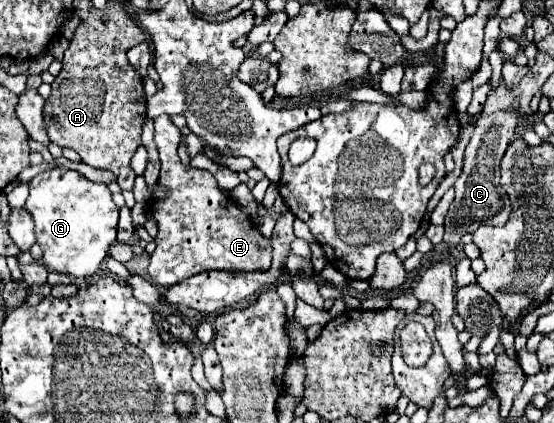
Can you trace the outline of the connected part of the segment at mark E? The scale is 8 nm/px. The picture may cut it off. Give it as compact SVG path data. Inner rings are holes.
M160 115L158 119L154 119L154 129L156 129L154 139L156 139L156 145L160 151L160 165L162 165L158 183L168 187L170 195L168 195L168 199L156 199L150 205L152 215L160 227L160 231L156 235L156 251L152 253L150 267L148 267L148 275L150 275L152 283L162 285L162 287L172 287L192 275L212 271L212 269L218 269L218 271L266 271L272 263L270 241L256 231L250 217L246 213L242 213L240 207L232 199L228 199L220 193L220 187L212 173L182 165L182 161L178 157L178 145L182 141L182 135L180 135L180 129L172 123L170 115Z

